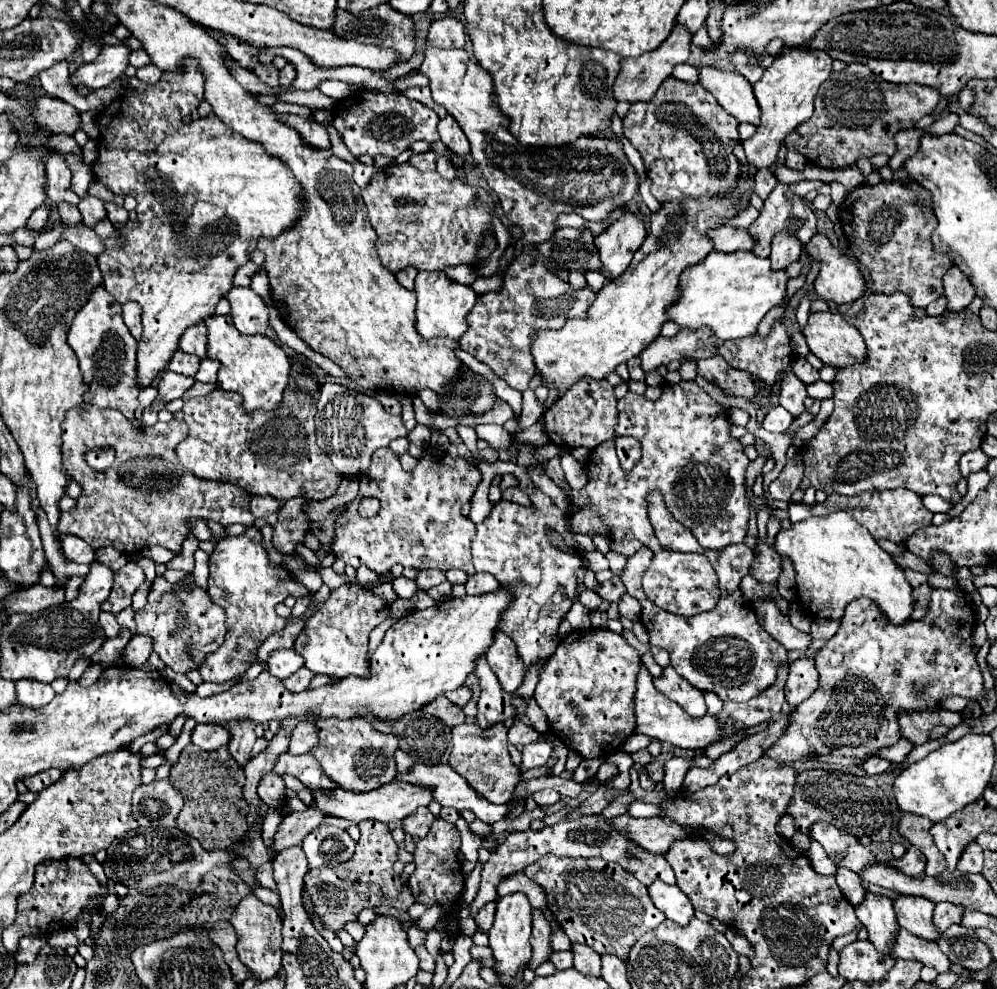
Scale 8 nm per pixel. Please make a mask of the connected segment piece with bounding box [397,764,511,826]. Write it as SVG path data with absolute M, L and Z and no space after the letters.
M417 764L417 766L413 766L413 770L409 772L409 774L399 774L397 776L397 780L405 780L405 782L411 782L411 784L419 784L419 786L423 786L423 788L429 788L429 790L433 790L433 796L435 796L435 800L441 804L441 806L453 806L453 808L457 808L459 812L463 812L463 810L471 810L475 816L477 816L477 820L481 820L481 822L485 822L485 824L493 824L493 822L497 822L497 820L503 820L503 818L507 818L509 814L511 814L511 804L491 804L489 800L483 800L481 796L477 796L477 792L467 784L467 780L463 780L451 766L427 766L427 764Z

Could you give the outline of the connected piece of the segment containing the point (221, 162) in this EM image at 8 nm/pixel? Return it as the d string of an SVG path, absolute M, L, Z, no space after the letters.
M187 64L187 72L171 72L171 74L163 74L161 80L157 84L145 84L137 78L127 78L121 76L121 82L129 84L133 88L133 92L125 92L115 100L115 110L117 114L113 118L105 118L107 124L103 124L101 130L101 140L99 140L99 158L93 164L93 172L97 176L99 182L103 182L105 186L109 186L115 194L119 196L133 196L137 200L137 218L128 220L121 227L116 227L115 238L123 238L125 244L105 244L105 252L99 254L99 268L105 280L105 290L121 304L133 300L139 302L143 306L143 334L141 340L137 342L137 376L139 376L139 388L147 388L153 384L153 380L159 376L161 370L165 370L165 366L169 364L173 352L179 348L179 338L181 334L189 328L195 326L199 322L203 322L205 318L209 318L215 312L217 302L233 288L233 276L237 272L237 268L241 268L245 262L251 260L253 250L257 248L259 238L275 238L281 232L287 232L287 228L293 228L303 212L303 202L305 202L305 194L301 184L295 180L293 172L277 158L271 156L259 142L249 142L247 138L239 136L237 132L231 132L231 128L227 128L227 124L223 124L215 114L209 114L205 118L197 118L191 122L183 122L185 116L193 114L199 106L199 102L203 100L203 72L199 72L199 68L195 68L195 64Z

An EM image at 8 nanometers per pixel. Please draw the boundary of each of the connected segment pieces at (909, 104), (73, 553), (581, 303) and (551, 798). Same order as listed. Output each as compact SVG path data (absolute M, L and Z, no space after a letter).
M847 64L845 70L833 72L819 88L815 112L809 122L799 126L793 136L787 136L785 148L801 154L815 154L815 164L823 168L845 168L857 162L859 156L895 154L895 134L913 128L917 120L931 114L941 100L939 90L921 84L891 84L879 80L865 64Z
M69 534L63 536L63 552L69 560L81 562L81 564L91 564L95 560L95 550L81 538Z
M521 254L503 274L503 290L501 292L485 292L479 296L475 308L469 314L469 330L467 338L463 336L459 340L461 348L473 354L477 360L485 362L499 378L503 378L511 388L523 392L529 386L529 380L535 374L535 364L531 354L531 336L539 332L539 328L561 328L567 318L583 318L587 316L587 310L595 302L597 292L593 292L589 286L575 290L567 280L561 280L555 276L541 260L537 260L531 254Z
M541 790L541 792L535 792L533 798L535 798L535 802L537 802L539 806L551 806L551 804L559 802L561 796L559 796L559 792L555 792L555 790Z

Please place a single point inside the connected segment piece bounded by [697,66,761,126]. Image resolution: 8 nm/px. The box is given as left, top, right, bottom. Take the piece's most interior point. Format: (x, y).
(735, 93)

